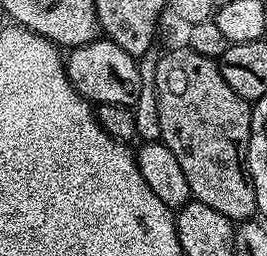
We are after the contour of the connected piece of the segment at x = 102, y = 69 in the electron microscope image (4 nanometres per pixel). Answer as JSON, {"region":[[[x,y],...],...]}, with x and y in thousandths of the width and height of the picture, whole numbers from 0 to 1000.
{"region":[[[371,145],[345,156],[341,168],[273,188],[243,219],[240,258],[262,328],[345,410],[386,402],[390,410],[502,418],[513,387],[536,383],[517,230],[464,207],[464,191],[449,191],[449,176],[434,176],[404,148]]]}

